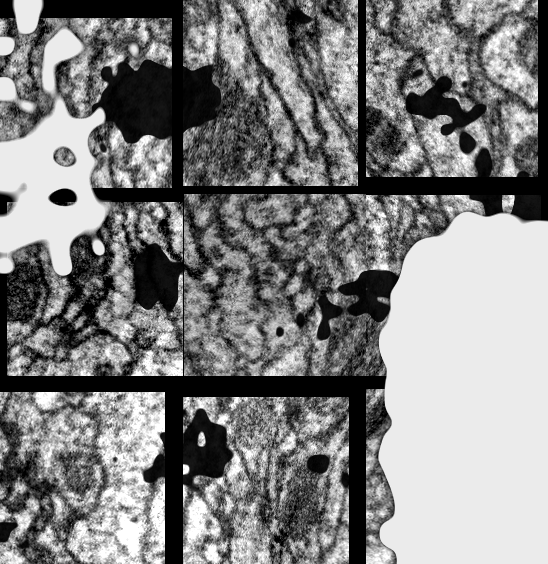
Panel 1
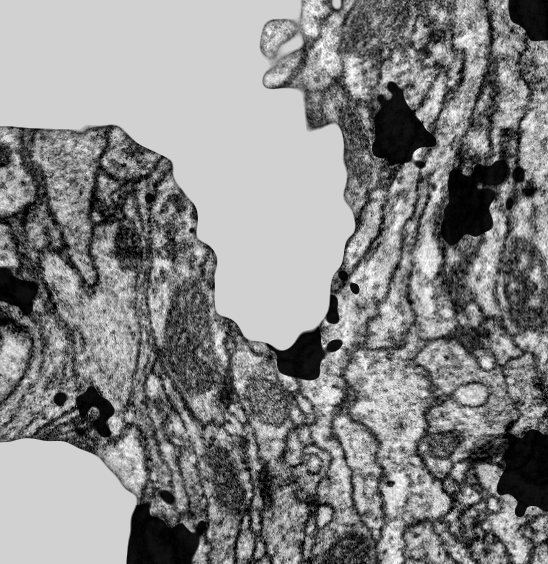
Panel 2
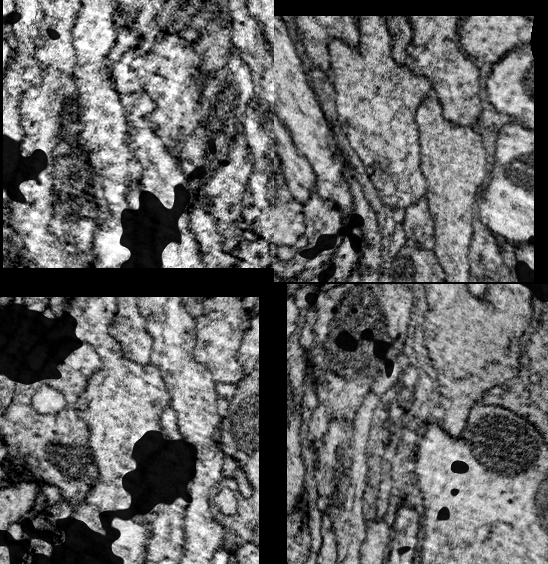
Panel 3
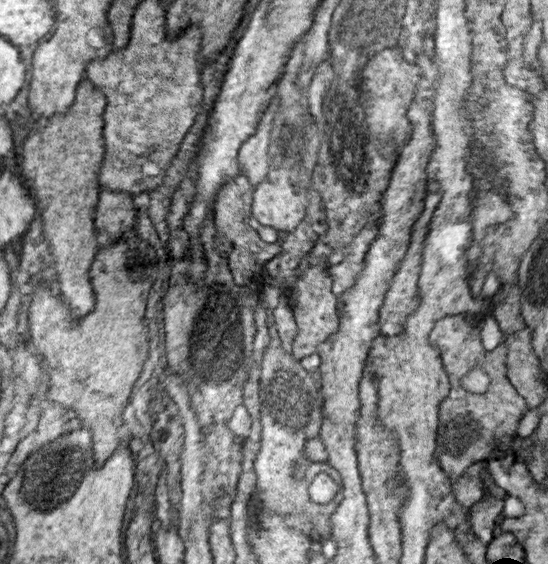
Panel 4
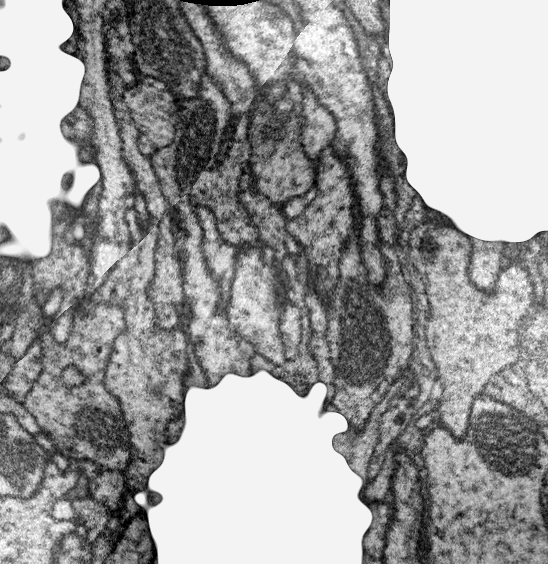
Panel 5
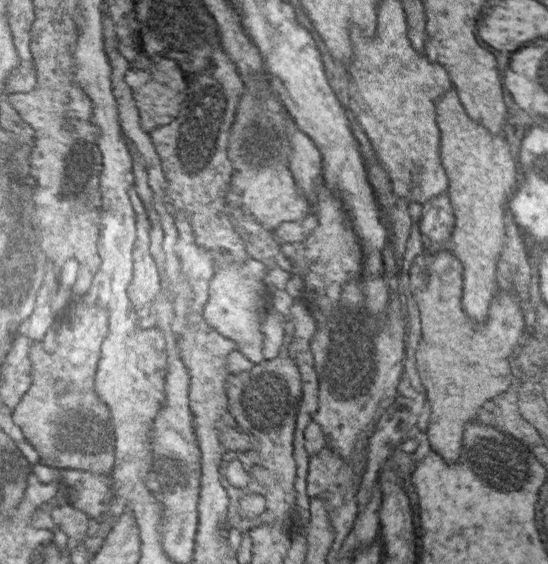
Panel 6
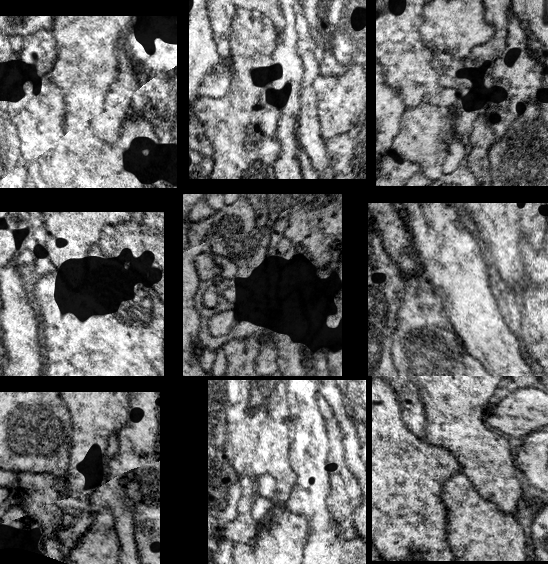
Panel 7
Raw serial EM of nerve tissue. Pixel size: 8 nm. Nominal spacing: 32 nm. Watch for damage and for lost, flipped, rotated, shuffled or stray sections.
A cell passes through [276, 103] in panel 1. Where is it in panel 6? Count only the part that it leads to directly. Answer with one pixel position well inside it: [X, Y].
[305, 163]

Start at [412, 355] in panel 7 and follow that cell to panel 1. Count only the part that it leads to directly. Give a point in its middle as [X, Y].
[280, 207]

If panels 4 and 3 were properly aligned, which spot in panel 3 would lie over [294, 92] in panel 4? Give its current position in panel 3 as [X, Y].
[266, 77]

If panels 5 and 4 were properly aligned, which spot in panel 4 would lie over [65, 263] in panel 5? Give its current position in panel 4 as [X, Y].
[499, 239]

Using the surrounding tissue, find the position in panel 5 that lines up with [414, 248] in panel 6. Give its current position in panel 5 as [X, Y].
[415, 220]

